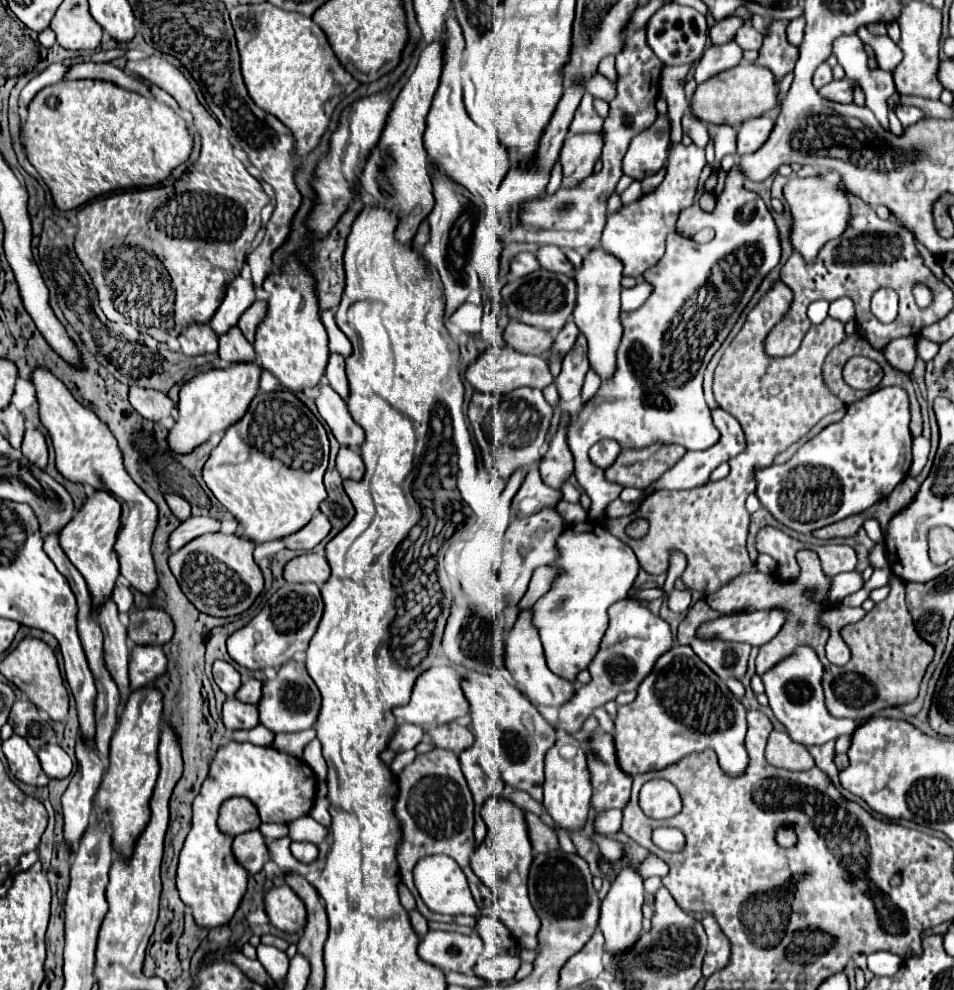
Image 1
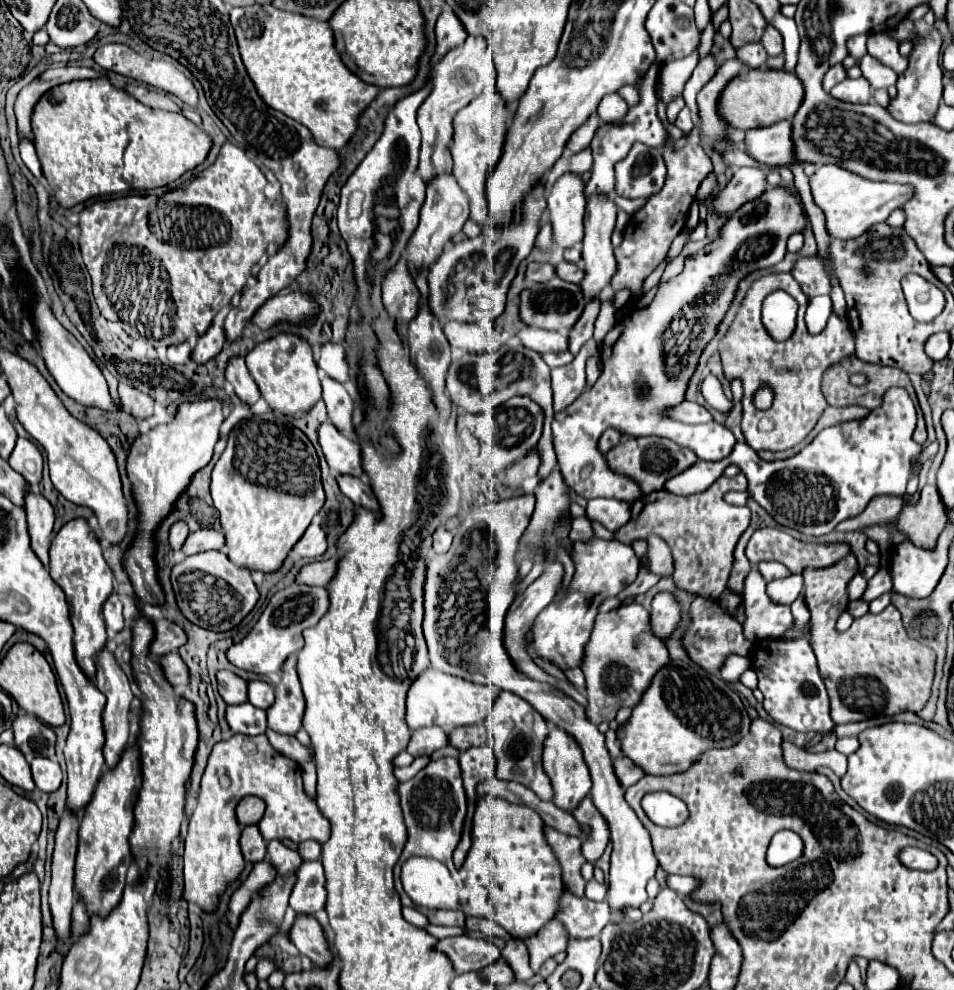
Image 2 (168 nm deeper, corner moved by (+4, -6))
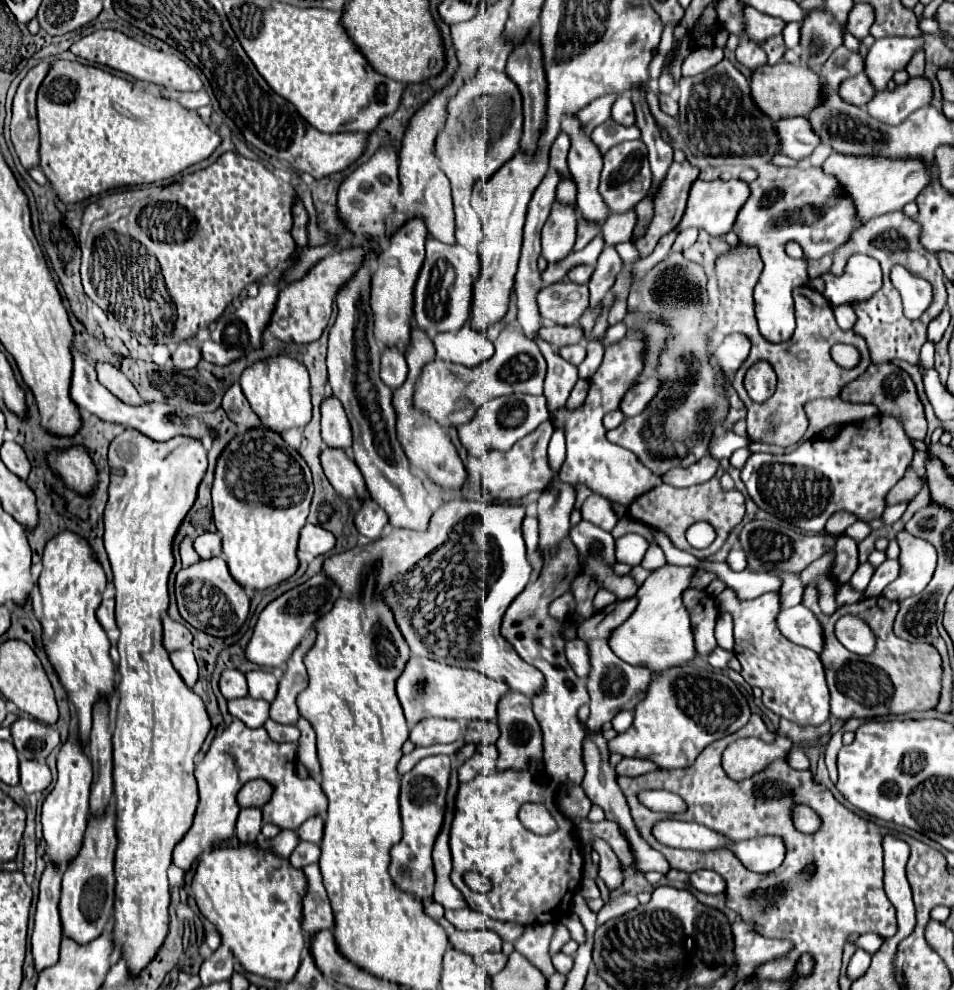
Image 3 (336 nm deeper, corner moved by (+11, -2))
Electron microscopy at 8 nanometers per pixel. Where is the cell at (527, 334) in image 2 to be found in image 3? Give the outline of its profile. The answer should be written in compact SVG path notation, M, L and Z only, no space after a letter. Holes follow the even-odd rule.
M546 325L538 331L538 335L542 339L546 339L548 343L552 343L554 347L564 347L564 345L574 345L580 343L584 339L584 331L578 325L570 325L570 327L562 327L562 325Z

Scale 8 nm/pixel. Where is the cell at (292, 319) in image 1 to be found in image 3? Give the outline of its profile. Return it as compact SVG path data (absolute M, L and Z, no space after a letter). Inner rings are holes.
M280 355L268 361L258 361L240 377L240 387L244 397L248 399L252 411L260 417L264 427L274 433L284 433L292 427L304 427L312 419L312 403L310 403L310 381L308 371L302 363Z

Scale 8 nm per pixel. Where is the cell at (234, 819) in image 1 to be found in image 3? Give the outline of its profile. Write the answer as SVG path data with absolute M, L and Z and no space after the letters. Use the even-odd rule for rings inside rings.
M252 779L248 781L240 793L238 793L238 805L240 807L262 807L272 797L272 785L264 779Z

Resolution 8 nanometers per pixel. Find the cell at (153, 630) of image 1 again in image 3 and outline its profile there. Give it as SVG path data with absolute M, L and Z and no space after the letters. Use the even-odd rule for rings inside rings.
M164 615L162 623L164 623L164 647L168 651L176 651L176 649L188 647L192 643L194 637L182 623L170 619L168 615Z

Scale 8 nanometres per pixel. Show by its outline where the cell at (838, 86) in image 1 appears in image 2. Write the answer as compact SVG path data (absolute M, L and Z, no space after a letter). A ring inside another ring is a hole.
M859 77L859 79L845 79L845 81L841 81L829 93L835 99L839 99L839 101L867 103L869 97L871 97L871 87L869 87L869 83L863 77Z

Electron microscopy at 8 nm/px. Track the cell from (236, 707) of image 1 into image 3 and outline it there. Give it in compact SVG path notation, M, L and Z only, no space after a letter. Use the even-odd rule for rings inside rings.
M252 697L228 701L228 711L236 719L246 723L248 727L262 727L264 721L268 719L268 709L270 709L268 701L260 701L260 699L252 699Z

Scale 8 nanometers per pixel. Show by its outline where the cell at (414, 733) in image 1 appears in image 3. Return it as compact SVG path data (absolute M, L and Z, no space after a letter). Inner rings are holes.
M424 719L410 729L410 741L416 747L434 743L454 743L464 733L464 725L450 719Z

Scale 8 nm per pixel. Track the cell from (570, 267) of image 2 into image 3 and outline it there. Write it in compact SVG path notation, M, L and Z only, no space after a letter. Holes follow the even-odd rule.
M578 265L574 267L570 273L568 273L568 279L574 281L574 283L588 283L590 277L594 273L594 267L592 265Z

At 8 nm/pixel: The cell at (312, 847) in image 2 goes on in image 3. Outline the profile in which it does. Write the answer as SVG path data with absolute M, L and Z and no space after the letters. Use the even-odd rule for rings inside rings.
M316 815L316 817L310 817L306 819L300 827L298 827L298 837L302 841L310 841L310 843L320 843L322 841L322 829L324 829L324 821Z

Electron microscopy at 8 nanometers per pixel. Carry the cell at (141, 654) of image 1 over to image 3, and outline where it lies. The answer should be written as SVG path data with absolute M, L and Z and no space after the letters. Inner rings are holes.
M186 647L186 649L174 651L174 653L170 653L170 657L172 657L174 667L182 675L182 679L186 681L186 685L192 689L198 681L198 665L196 665L196 657L194 657L192 649Z

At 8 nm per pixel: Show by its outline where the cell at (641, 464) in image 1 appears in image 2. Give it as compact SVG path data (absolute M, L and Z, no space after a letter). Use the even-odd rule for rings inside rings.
M639 437L639 439L625 439L617 447L613 447L607 455L607 465L635 483L639 483L641 493L651 493L663 489L665 481L679 475L687 467L691 467L697 461L697 455L693 451L687 451L685 447L679 447L677 443L671 443L669 439L659 439L659 437Z

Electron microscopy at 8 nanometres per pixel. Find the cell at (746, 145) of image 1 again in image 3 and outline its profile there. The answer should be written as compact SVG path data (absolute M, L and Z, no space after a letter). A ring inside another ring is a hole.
M792 117L776 121L776 129L780 131L780 153L792 159L806 159L822 141L810 127L806 117Z

